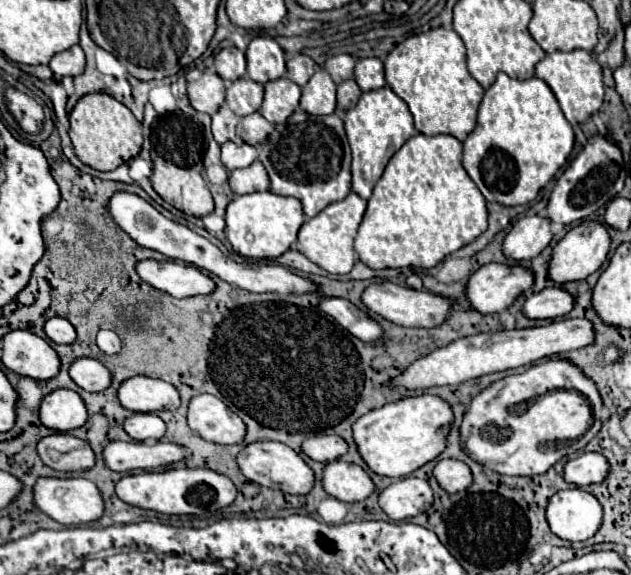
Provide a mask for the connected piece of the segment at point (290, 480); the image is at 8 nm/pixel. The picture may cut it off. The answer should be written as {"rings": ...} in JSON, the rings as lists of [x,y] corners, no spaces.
{"rings":[[[253,442],[237,454],[237,464],[243,476],[255,484],[281,490],[283,494],[309,494],[315,484],[315,472],[309,468],[301,454],[281,442]]]}

